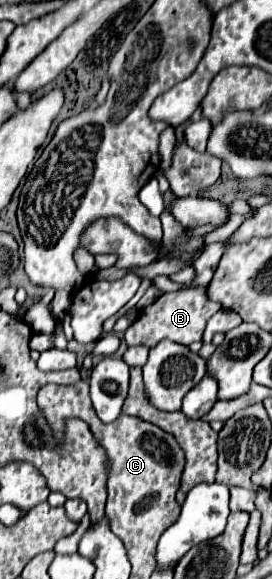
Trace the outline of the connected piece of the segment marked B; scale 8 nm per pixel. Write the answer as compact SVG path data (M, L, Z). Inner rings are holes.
M206 288L168 292L140 312L138 320L126 330L124 340L128 346L146 346L146 348L154 348L162 340L170 340L170 342L178 342L178 344L188 346L190 342L202 340L202 332L206 328L206 322L218 310L220 310L220 306L206 298Z

